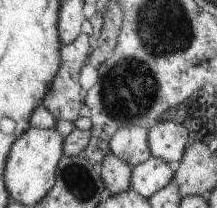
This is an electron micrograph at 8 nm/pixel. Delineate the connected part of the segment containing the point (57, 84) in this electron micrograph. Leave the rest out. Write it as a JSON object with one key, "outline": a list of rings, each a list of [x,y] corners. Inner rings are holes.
{"outline":[[[87,30],[72,43],[61,45],[60,69],[42,102],[55,120],[75,122],[79,118],[80,109],[84,105],[84,91],[79,84],[79,77],[92,50]]]}

